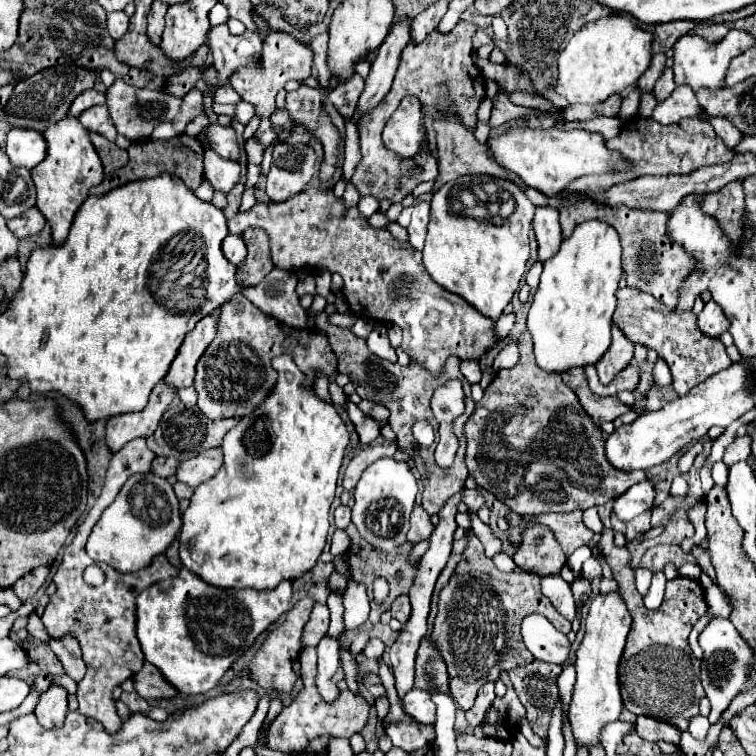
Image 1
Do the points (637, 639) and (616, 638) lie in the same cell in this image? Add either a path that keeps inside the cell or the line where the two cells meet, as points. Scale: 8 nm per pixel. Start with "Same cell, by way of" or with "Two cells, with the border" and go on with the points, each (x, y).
Two cells, with the border (619, 590), (633, 619), (626, 639), (623, 657), (619, 664), (619, 682), (624, 709)

